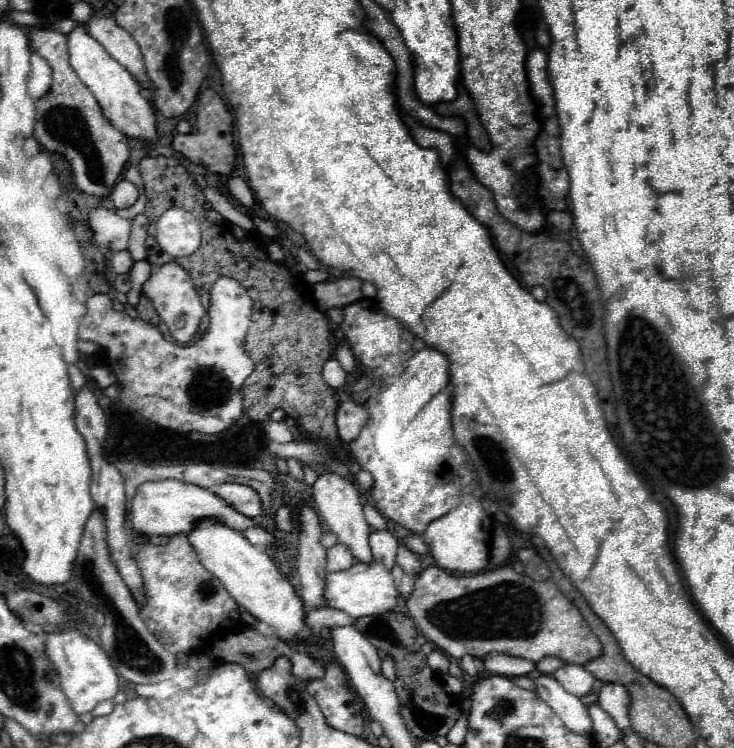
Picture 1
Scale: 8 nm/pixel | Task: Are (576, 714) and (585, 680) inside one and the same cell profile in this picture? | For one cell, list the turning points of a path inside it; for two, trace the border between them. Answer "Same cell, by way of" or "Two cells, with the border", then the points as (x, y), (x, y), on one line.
Two cells, with the border (552, 675), (570, 694), (574, 694), (574, 696), (577, 696), (578, 698), (582, 699)

